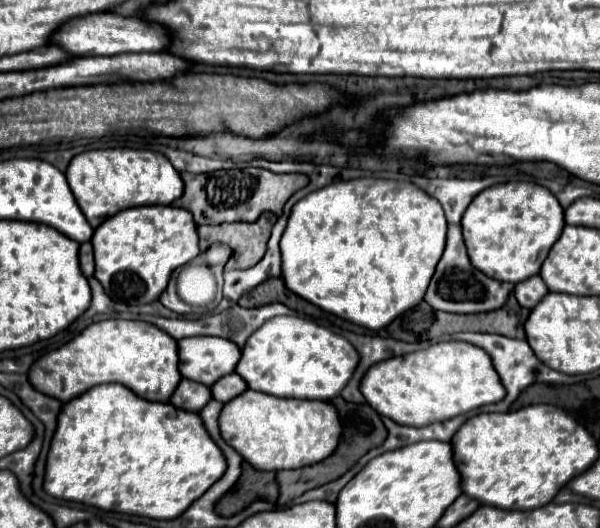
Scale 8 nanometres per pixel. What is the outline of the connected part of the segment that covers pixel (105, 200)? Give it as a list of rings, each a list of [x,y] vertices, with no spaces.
[[[115,147],[85,151],[71,159],[65,175],[77,205],[93,229],[97,229],[103,219],[113,217],[123,209],[139,205],[171,205],[183,193],[183,181],[171,161],[151,149]]]

